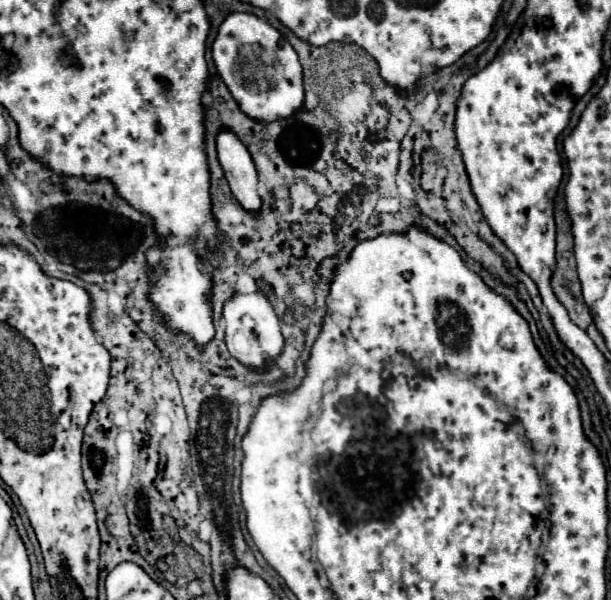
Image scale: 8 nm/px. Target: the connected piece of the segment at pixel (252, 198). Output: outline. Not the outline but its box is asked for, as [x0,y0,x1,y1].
[218,130,262,214]

